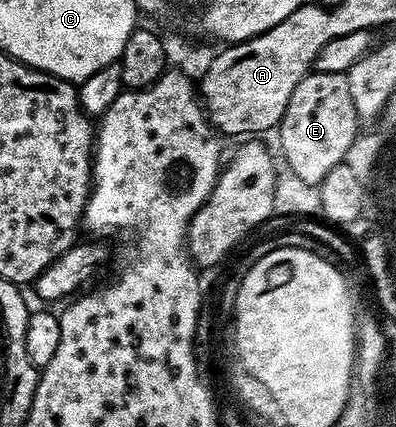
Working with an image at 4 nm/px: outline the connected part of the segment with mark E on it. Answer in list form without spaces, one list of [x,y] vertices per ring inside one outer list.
[[[308,72],[301,82],[297,82],[297,90],[293,90],[289,106],[285,106],[279,128],[286,167],[303,182],[318,186],[333,166],[346,161],[347,151],[361,132],[361,121],[349,94],[347,73]]]

